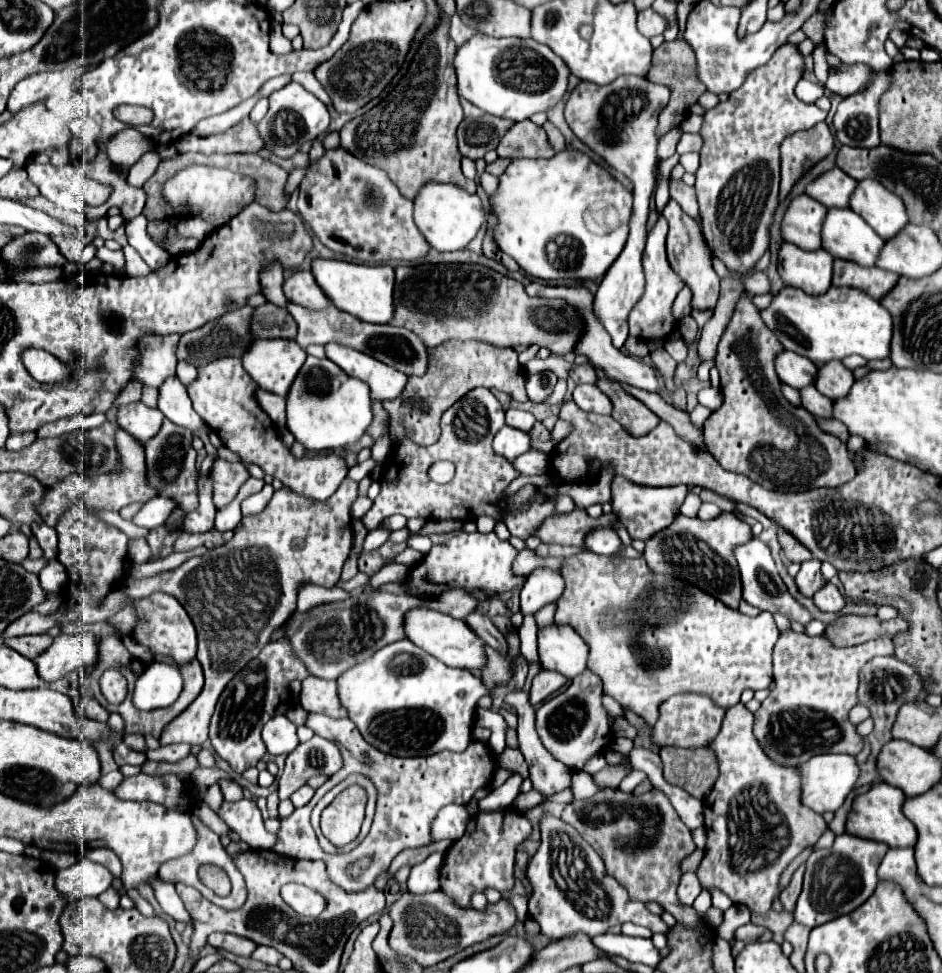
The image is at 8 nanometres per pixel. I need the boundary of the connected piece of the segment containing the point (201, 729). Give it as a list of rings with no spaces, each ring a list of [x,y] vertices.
[[[344,480],[326,502],[302,502],[290,490],[274,492],[262,514],[242,518],[232,542],[204,556],[194,556],[174,570],[150,578],[126,578],[122,592],[130,598],[148,598],[154,592],[174,596],[190,614],[198,632],[198,660],[204,668],[204,690],[166,726],[160,744],[204,744],[216,702],[226,684],[270,642],[274,630],[288,622],[296,610],[298,590],[304,584],[334,588],[352,550],[350,506],[358,484]]]

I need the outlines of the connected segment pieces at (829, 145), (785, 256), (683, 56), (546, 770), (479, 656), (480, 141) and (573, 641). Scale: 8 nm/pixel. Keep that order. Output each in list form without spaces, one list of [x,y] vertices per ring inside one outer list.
[[[826,122],[818,126],[792,134],[782,142],[782,184],[780,200],[784,200],[794,184],[808,172],[812,166],[822,162],[834,150],[834,138]]]
[[[784,242],[780,248],[778,274],[786,286],[800,288],[810,296],[820,296],[832,286],[832,264],[834,256],[826,250],[806,252]]]
[[[686,40],[662,42],[662,46],[654,50],[652,68],[650,68],[650,72],[648,72],[646,78],[652,80],[652,82],[668,86],[670,92],[672,92],[668,106],[662,110],[662,114],[658,118],[658,136],[666,134],[672,126],[678,126],[686,118],[686,114],[688,114],[686,106],[694,104],[706,92],[706,86],[698,80],[698,72],[696,70],[698,70],[696,68],[696,56],[694,56],[694,50],[690,48],[690,44]]]
[[[514,688],[510,690],[506,696],[504,696],[504,702],[516,710],[518,714],[518,740],[520,740],[520,752],[524,754],[528,766],[530,766],[530,780],[534,784],[536,790],[540,790],[542,794],[550,796],[554,792],[560,792],[564,788],[570,786],[570,776],[572,776],[572,770],[568,766],[564,766],[562,762],[556,762],[552,758],[552,754],[542,746],[538,734],[536,734],[536,728],[534,728],[534,722],[536,722],[536,714],[534,714],[534,708],[532,704],[528,702],[528,692],[524,692],[524,688]]]
[[[426,608],[410,610],[410,614],[406,614],[406,638],[422,650],[426,650],[428,654],[432,654],[434,658],[438,658],[440,662],[444,662],[446,666],[464,668],[470,672],[480,672],[486,666],[486,648],[480,636],[474,630],[470,630],[470,626],[466,626],[464,620],[450,618],[448,614],[440,614],[436,610]]]
[[[480,116],[480,118],[464,118],[458,126],[458,146],[462,156],[478,160],[484,158],[488,150],[494,150],[502,138],[502,134],[514,122],[502,120],[496,116]]]
[[[552,624],[546,630],[538,630],[538,654],[540,654],[540,664],[544,670],[554,670],[564,674],[566,678],[574,678],[586,670],[586,660],[588,660],[588,646],[586,642],[570,628],[570,626],[558,626]]]

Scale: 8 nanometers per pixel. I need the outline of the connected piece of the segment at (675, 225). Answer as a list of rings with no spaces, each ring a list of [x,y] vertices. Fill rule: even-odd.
[[[670,200],[664,208],[664,218],[670,224],[668,230],[668,238],[666,238],[666,250],[668,250],[668,262],[672,266],[672,270],[682,278],[682,282],[692,290],[692,308],[706,312],[706,310],[714,310],[718,298],[720,298],[720,278],[714,272],[712,266],[712,250],[702,234],[700,222],[690,218],[688,214],[682,212],[682,208],[678,206],[678,202]]]

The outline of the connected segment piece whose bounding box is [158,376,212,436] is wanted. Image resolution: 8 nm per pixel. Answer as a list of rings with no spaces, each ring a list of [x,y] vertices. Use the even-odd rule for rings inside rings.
[[[174,376],[168,378],[160,386],[160,398],[158,398],[158,410],[174,424],[190,430],[194,436],[198,436],[200,430],[206,430],[206,434],[212,434],[212,430],[206,426],[206,422],[194,412],[190,396],[186,392],[186,386]]]

